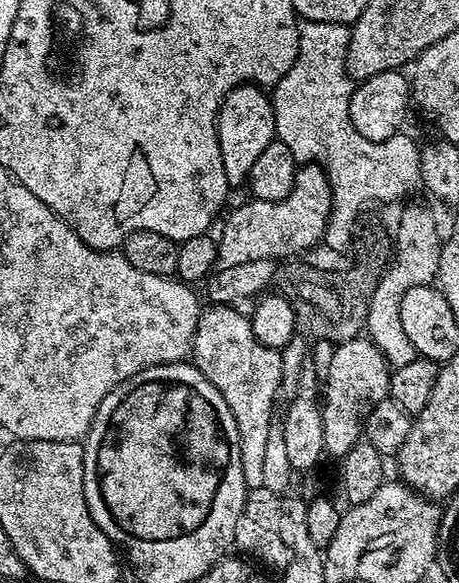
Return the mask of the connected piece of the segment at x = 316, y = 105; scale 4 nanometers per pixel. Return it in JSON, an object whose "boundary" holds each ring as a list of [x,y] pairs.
{"boundary":[[[324,22],[299,23],[299,51],[297,60],[293,60],[293,68],[281,76],[281,80],[273,88],[270,95],[275,113],[275,137],[293,152],[296,163],[320,166],[331,182],[331,215],[327,221],[327,231],[323,233],[322,245],[328,246],[333,253],[339,254],[351,242],[351,229],[359,218],[363,206],[370,202],[395,202],[406,194],[420,189],[421,160],[420,143],[415,143],[407,135],[400,132],[384,142],[365,140],[353,128],[353,120],[349,120],[349,100],[353,89],[353,80],[345,68],[345,56],[349,48],[350,26],[341,24],[325,24]]]}

